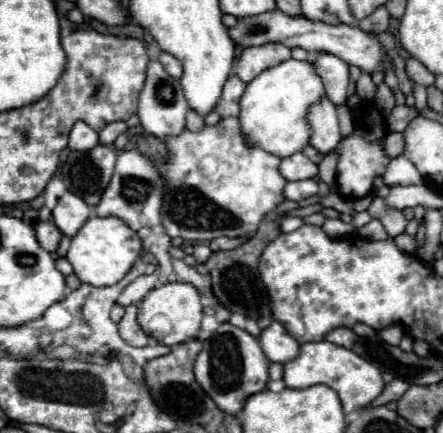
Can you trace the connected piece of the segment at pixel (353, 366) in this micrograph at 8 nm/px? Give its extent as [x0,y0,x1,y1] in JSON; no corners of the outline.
[283,340,385,414]

